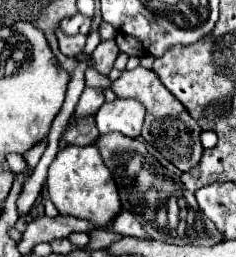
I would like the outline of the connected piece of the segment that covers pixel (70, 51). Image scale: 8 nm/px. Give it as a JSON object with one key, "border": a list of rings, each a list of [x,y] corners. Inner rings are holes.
{"border":[[[56,28],[56,38],[58,38],[58,46],[60,46],[60,52],[64,56],[78,56],[82,50],[84,50],[84,44],[86,44],[86,36],[84,34],[76,34],[76,36],[68,36],[64,34],[60,28]]]}

